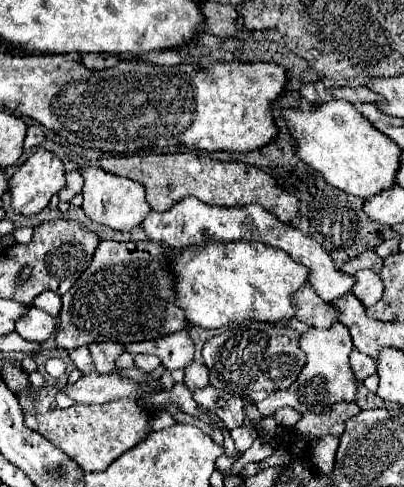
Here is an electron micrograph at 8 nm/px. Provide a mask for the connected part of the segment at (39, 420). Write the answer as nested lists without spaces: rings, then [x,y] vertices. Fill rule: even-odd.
[[[117,399],[103,405],[71,405],[69,409],[51,409],[45,415],[25,415],[25,425],[37,433],[41,433],[45,439],[49,439],[55,447],[63,449],[83,471],[105,471],[113,459],[141,443],[149,437],[151,425],[149,425],[149,411],[141,409],[141,405],[135,399]]]

